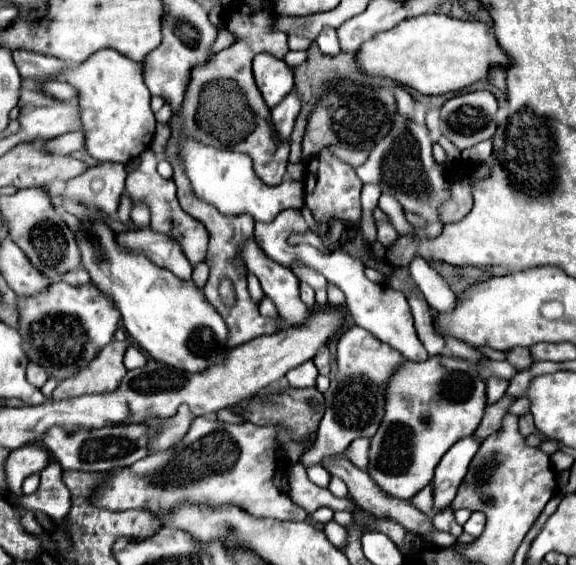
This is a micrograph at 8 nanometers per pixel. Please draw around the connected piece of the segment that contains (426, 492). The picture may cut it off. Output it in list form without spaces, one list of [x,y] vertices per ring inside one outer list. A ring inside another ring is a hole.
[[[426,486],[422,492],[418,492],[412,500],[410,500],[420,512],[432,516],[432,486]]]

